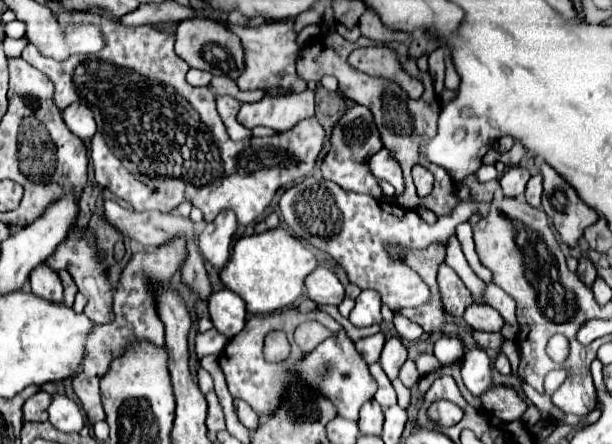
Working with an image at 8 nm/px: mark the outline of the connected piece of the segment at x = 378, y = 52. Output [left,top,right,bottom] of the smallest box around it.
[348,45,422,99]

